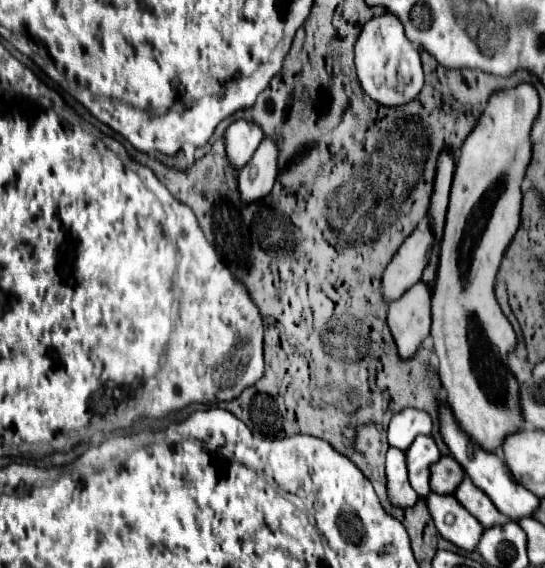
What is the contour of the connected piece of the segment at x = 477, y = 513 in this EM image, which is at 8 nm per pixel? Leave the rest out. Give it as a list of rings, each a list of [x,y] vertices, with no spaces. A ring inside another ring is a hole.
[[[467,476],[457,486],[455,498],[459,500],[461,506],[465,506],[481,522],[483,528],[503,526],[503,524],[509,522],[509,518],[505,514],[499,514],[499,510],[495,510],[493,502],[487,498],[487,494],[479,492],[479,488],[475,488],[473,482]]]

